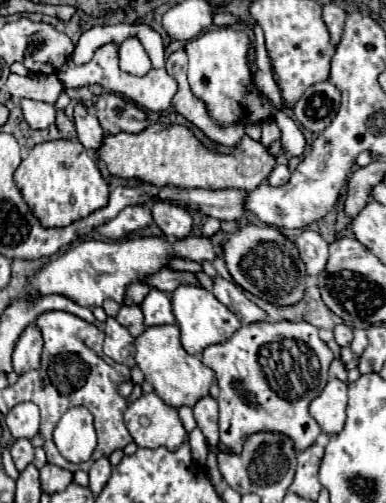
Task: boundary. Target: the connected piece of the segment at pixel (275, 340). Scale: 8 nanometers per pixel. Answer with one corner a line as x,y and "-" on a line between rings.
253,323
243,325
237,333
233,333
225,343
209,345
201,355
203,365
215,371
219,383
219,439
233,453
241,453
243,437
255,431
275,431
291,437
295,441
295,451
303,451
317,441
321,433
317,421
309,415
307,405
311,399
319,395
319,391
329,381
329,365
333,361
333,353
319,339
317,327
309,323

